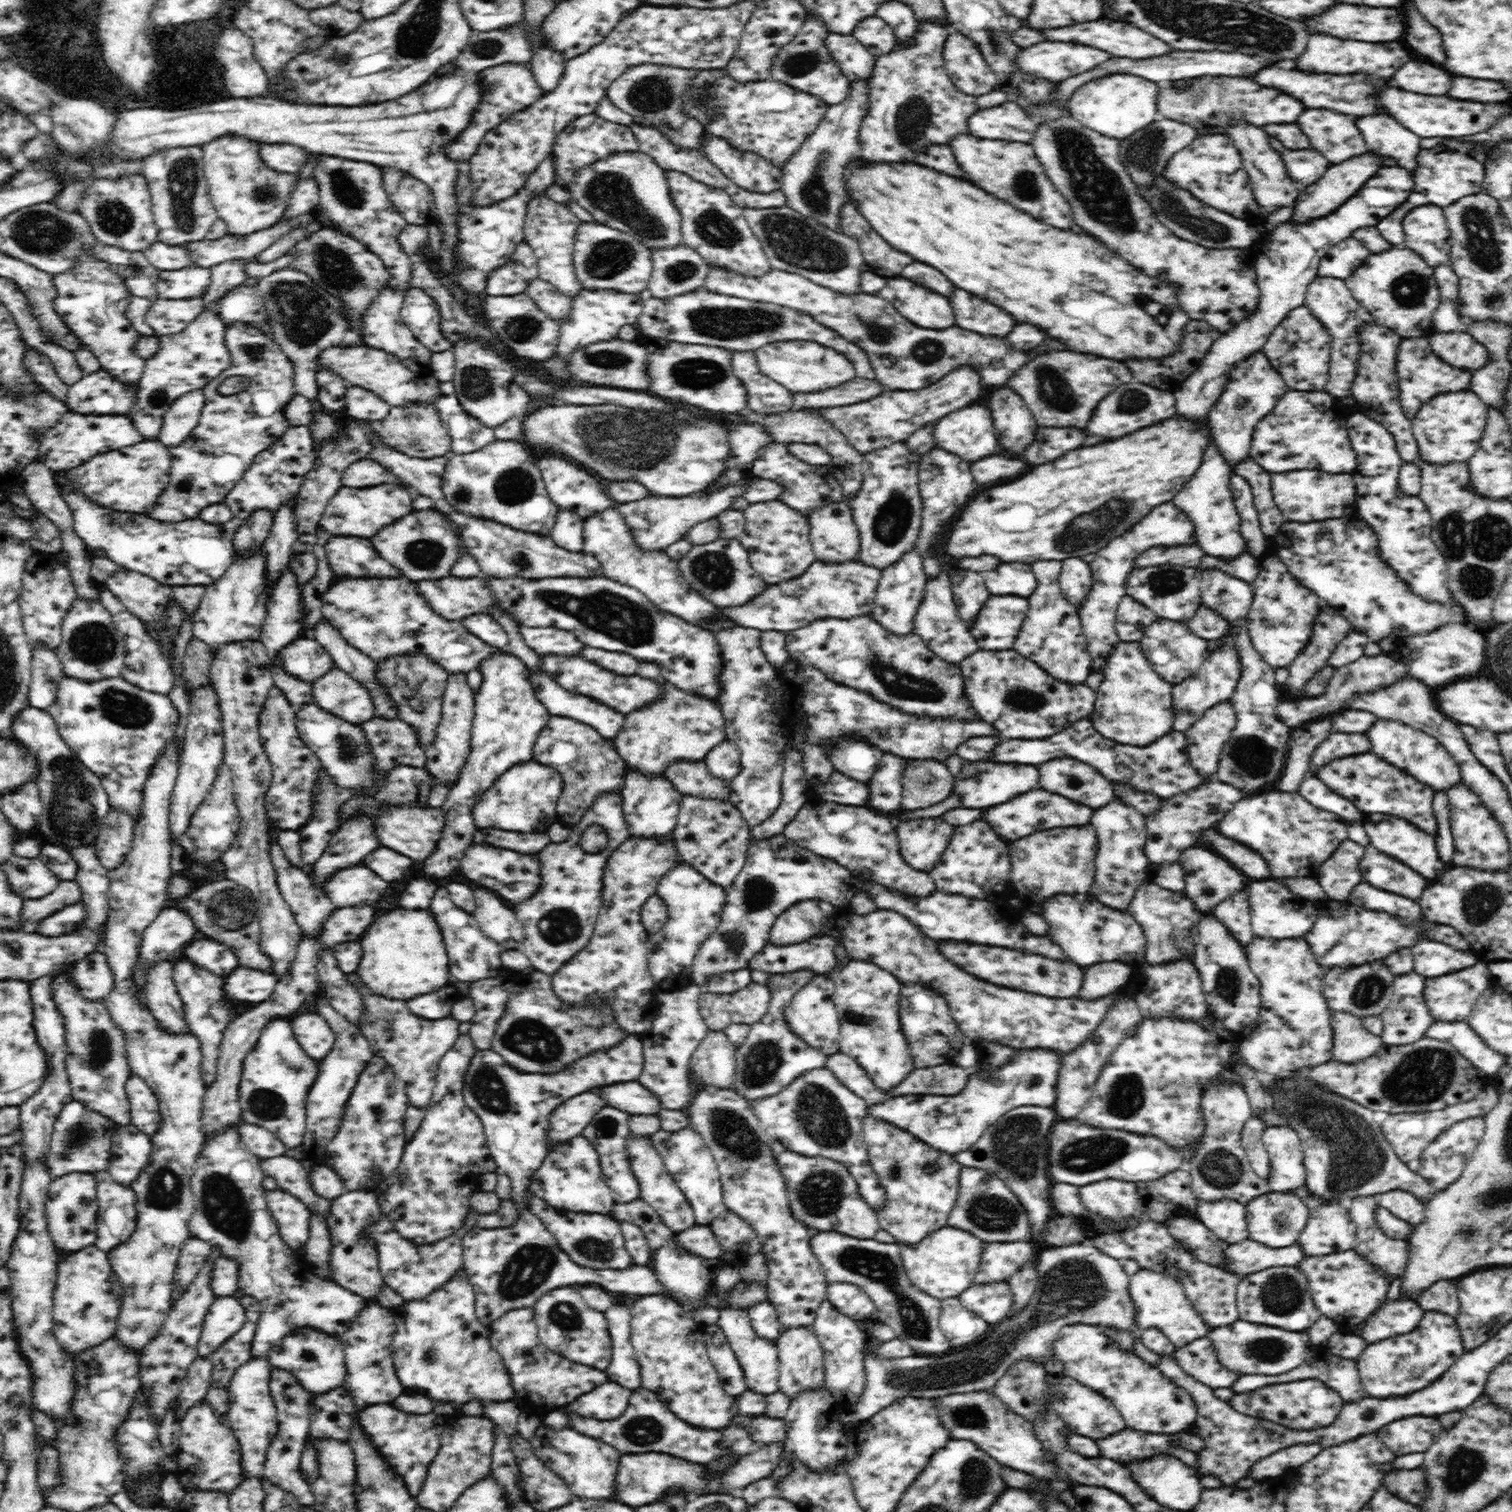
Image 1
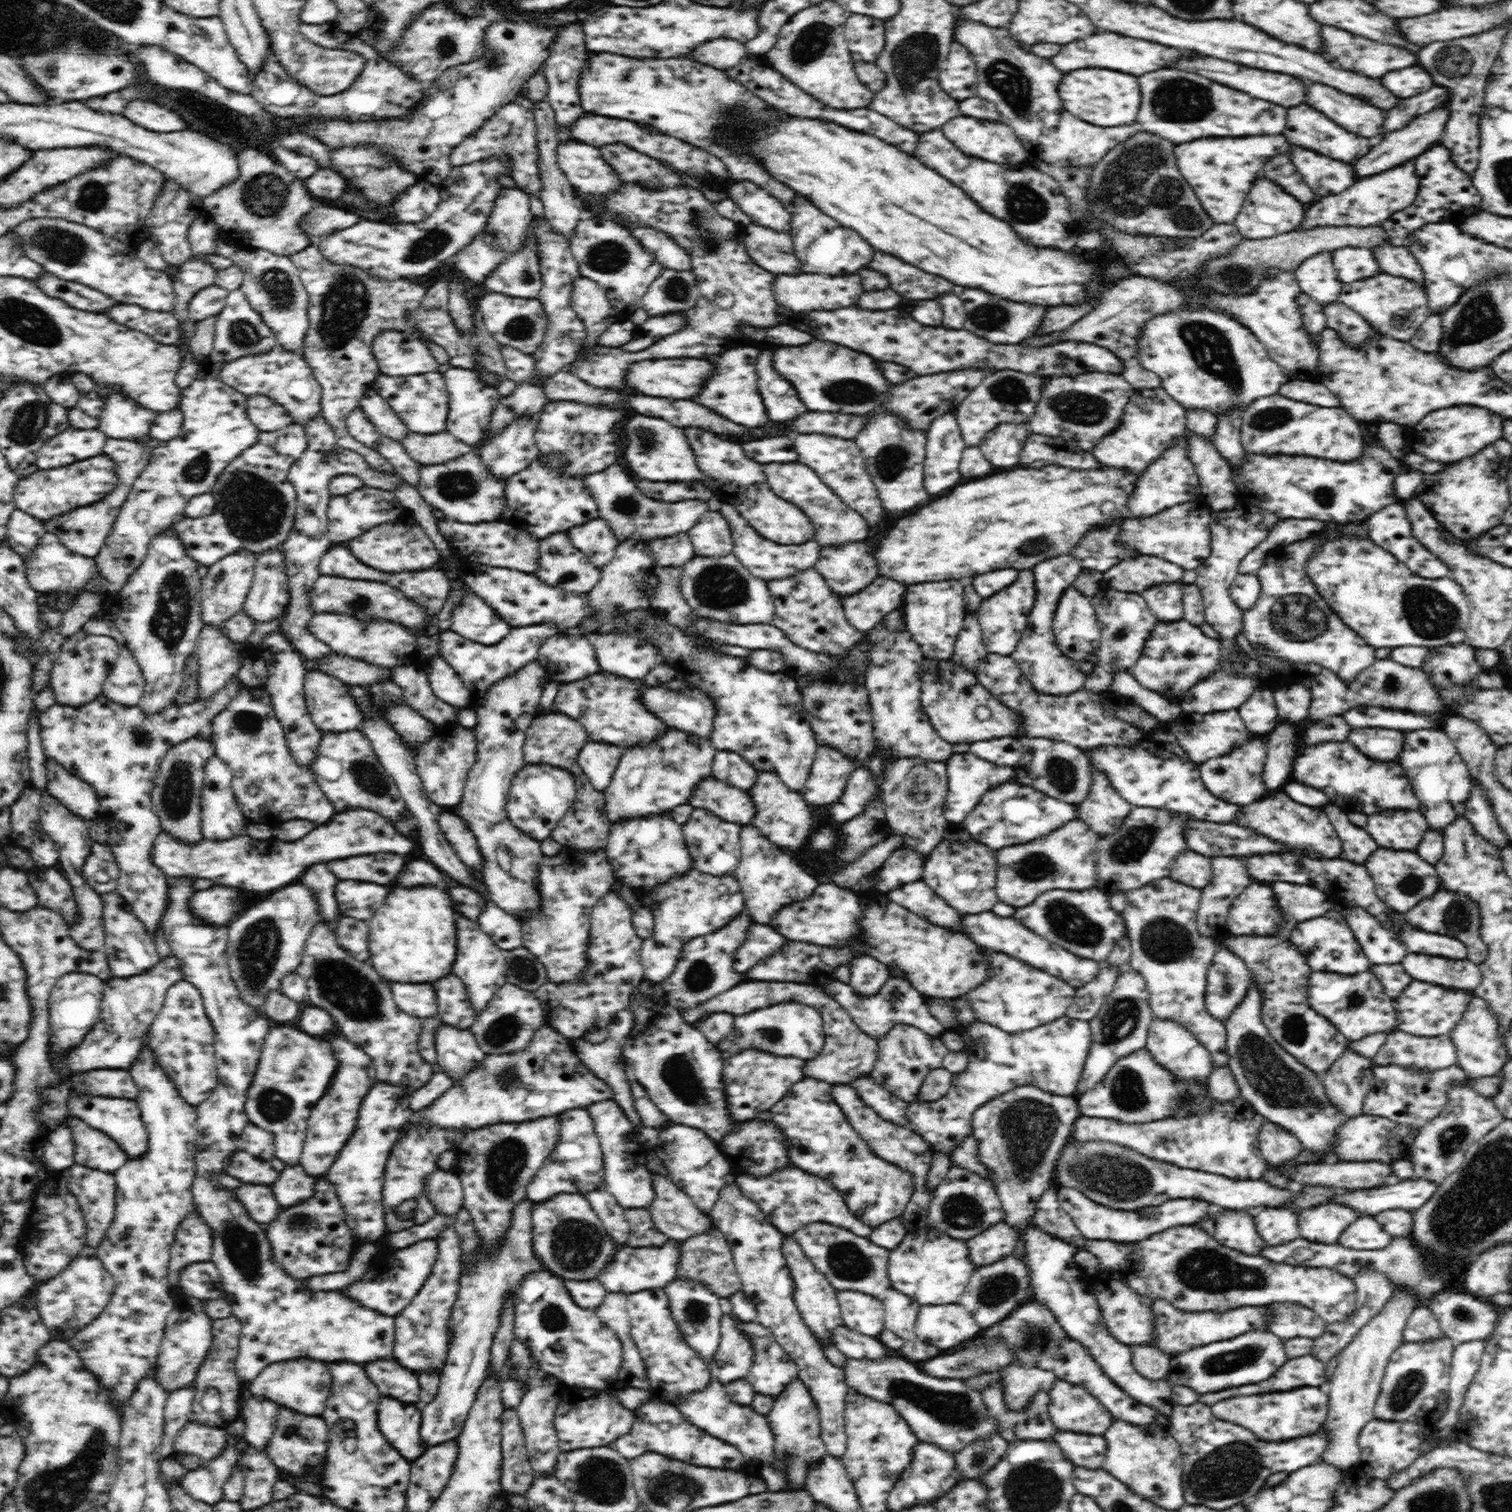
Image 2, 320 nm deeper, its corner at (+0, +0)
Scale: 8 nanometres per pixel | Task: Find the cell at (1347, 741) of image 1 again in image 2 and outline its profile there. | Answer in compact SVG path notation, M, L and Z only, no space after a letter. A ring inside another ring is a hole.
M1374 728L1374 730L1352 730L1348 740L1368 758L1380 760L1380 762L1392 762L1400 756L1404 748L1404 732L1400 730L1386 730L1386 728Z

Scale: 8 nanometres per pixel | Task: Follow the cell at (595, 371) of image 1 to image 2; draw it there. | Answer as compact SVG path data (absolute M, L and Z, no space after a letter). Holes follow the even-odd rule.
M668 358L668 360L646 360L636 362L628 370L628 386L638 390L646 396L662 396L662 398L676 398L676 400L692 400L698 390L702 390L702 384L710 378L712 364L706 360L684 360L684 358Z

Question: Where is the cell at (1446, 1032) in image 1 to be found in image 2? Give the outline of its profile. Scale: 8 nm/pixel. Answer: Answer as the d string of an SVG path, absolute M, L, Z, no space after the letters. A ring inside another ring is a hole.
M1396 1029L1388 1032L1374 1061L1380 1066L1415 1066L1434 1072L1456 1065L1456 1056L1458 1052L1449 1034L1434 1037L1414 1036Z

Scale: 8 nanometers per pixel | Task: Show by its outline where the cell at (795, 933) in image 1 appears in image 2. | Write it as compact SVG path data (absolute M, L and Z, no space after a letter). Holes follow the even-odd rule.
M752 823L743 825L740 845L741 857L738 868L732 875L739 882L743 894L744 912L750 915L754 922L767 925L782 906L804 900L818 888L818 880L798 866L790 851L784 851L770 842Z

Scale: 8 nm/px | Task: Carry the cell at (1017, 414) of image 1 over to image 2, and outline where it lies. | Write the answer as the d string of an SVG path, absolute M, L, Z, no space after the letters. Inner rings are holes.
M1002 424L988 432L978 447L993 466L1010 468L1018 464L1026 436L1026 424Z

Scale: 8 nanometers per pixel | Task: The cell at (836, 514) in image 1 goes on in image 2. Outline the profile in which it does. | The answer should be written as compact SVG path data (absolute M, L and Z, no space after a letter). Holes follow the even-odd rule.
M865 539L864 542L821 550L822 556L814 568L822 574L837 596L856 594L864 590L864 586L872 584L878 576L878 566L868 550L868 544Z

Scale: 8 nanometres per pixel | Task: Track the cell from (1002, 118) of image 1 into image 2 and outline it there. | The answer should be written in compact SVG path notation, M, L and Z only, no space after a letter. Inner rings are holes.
M958 116L946 122L946 126L942 126L942 132L954 146L958 146L968 156L976 156L976 158L998 164L1016 164L1028 161L1025 146L1014 131L1004 126L1002 122L988 122L988 120L976 120L970 116Z

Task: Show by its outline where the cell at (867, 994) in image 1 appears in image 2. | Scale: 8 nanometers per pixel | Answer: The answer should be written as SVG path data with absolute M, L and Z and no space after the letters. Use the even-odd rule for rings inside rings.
M870 955L856 956L848 965L850 967L848 985L860 995L876 994L890 977L888 967Z

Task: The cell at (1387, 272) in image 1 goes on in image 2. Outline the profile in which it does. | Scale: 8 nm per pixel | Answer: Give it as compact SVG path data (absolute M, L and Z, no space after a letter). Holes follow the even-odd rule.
M1381 271L1358 282L1343 283L1339 302L1360 314L1376 333L1400 341L1409 341L1416 335L1430 315L1424 285Z

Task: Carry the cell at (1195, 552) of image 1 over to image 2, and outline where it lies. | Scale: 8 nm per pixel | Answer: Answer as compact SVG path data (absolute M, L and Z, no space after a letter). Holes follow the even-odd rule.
M1138 555L1104 572L1104 585L1120 592L1141 594L1164 582L1181 582L1184 569L1163 558Z

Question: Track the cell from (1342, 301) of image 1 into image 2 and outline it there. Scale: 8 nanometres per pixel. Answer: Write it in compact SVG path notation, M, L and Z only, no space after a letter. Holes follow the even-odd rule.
M1332 251L1306 258L1293 273L1301 293L1316 304L1328 306L1340 300L1343 282L1338 280L1338 273L1332 262Z

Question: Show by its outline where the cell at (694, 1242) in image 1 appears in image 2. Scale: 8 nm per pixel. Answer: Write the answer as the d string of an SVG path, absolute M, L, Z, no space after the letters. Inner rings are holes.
M680 1242L677 1245L664 1244L662 1248L620 1248L612 1262L598 1274L598 1282L607 1293L622 1293L627 1296L642 1290L665 1288L670 1282L677 1279L678 1264L680 1264Z

